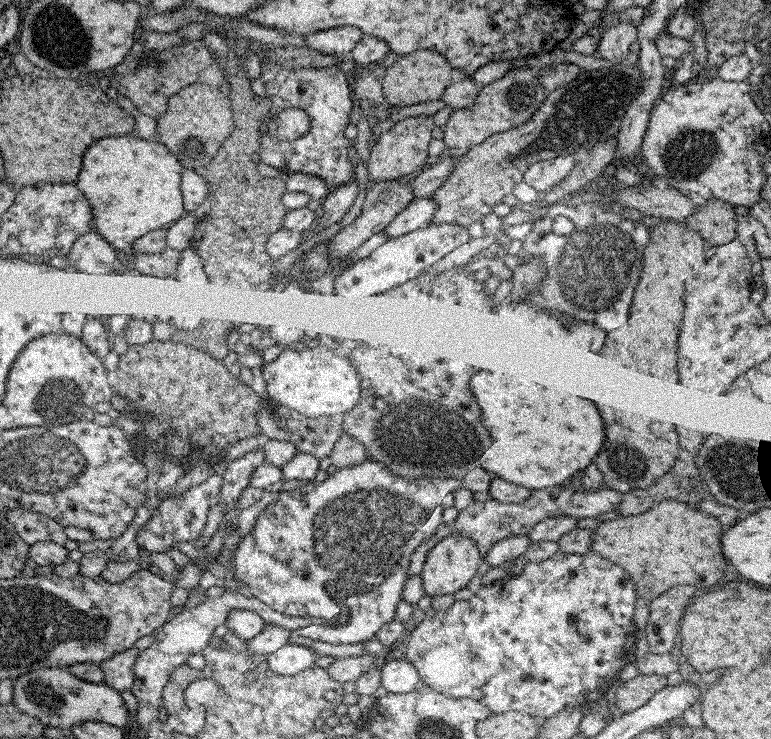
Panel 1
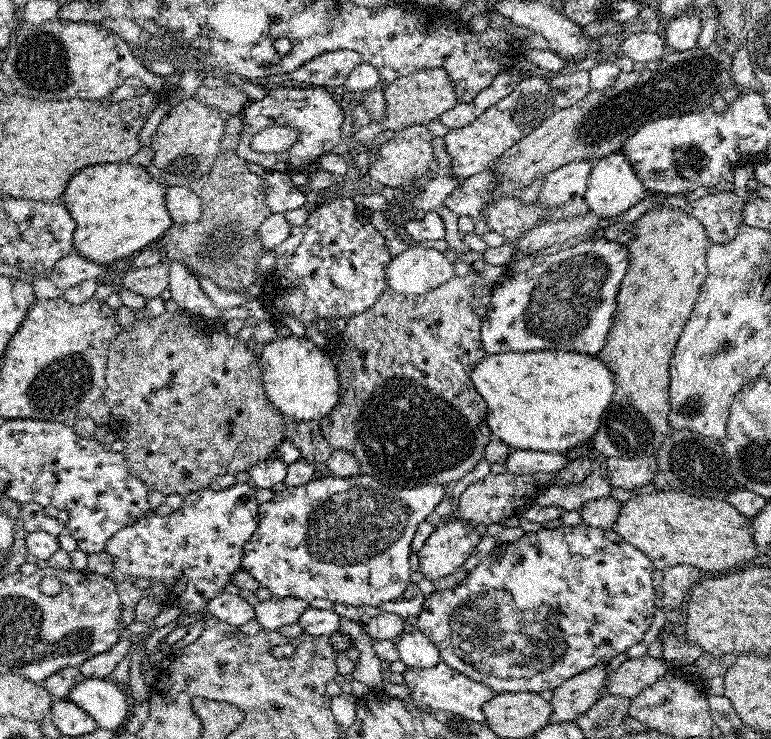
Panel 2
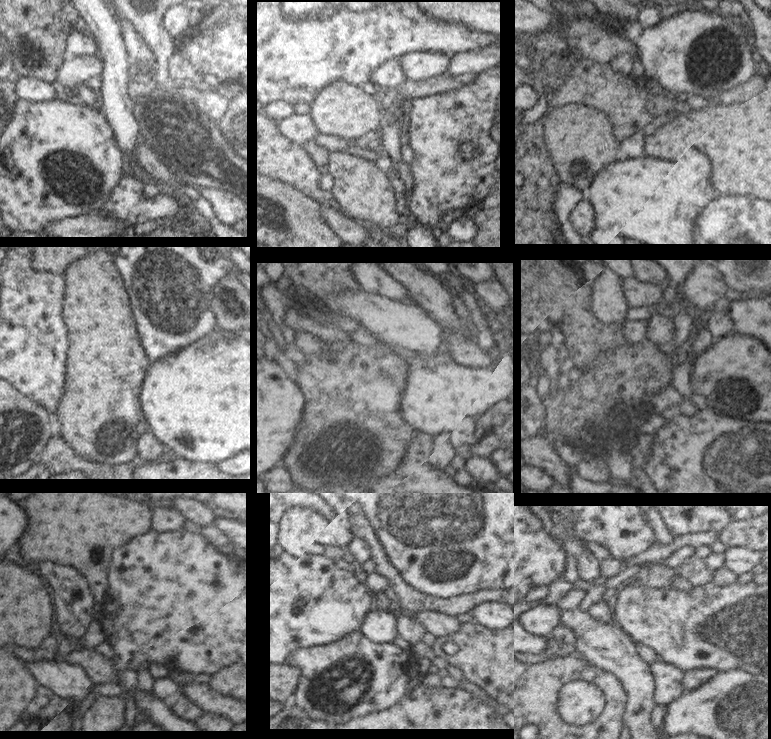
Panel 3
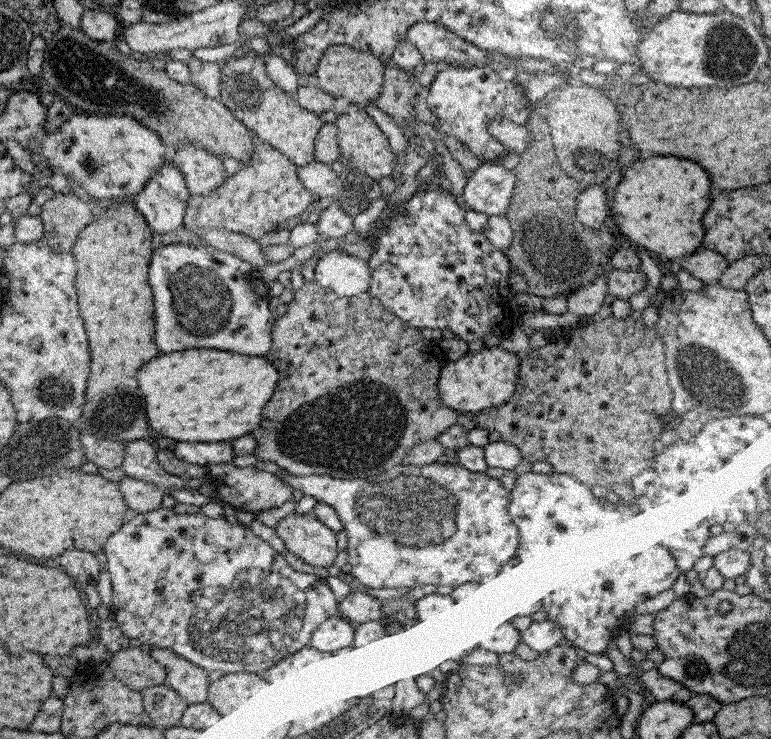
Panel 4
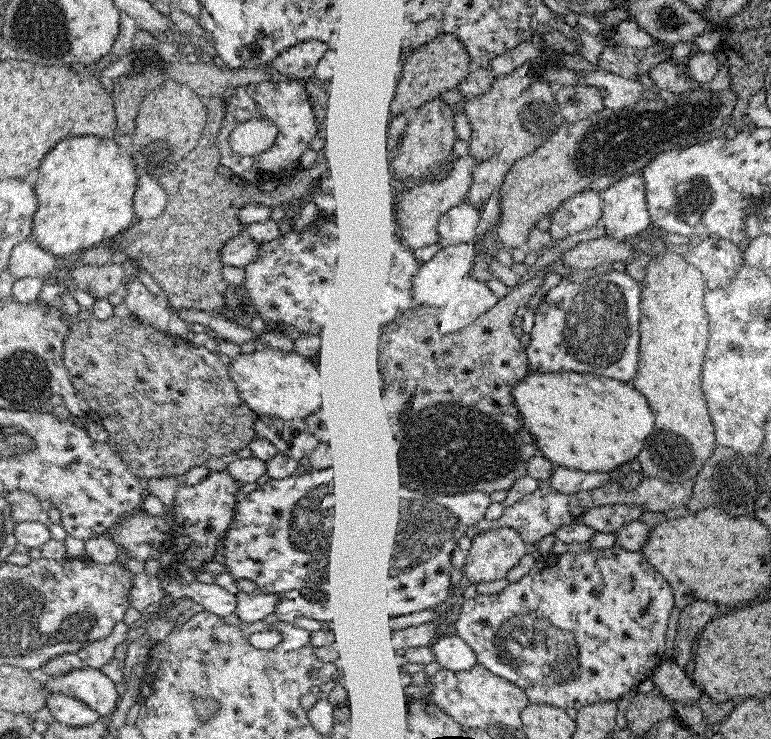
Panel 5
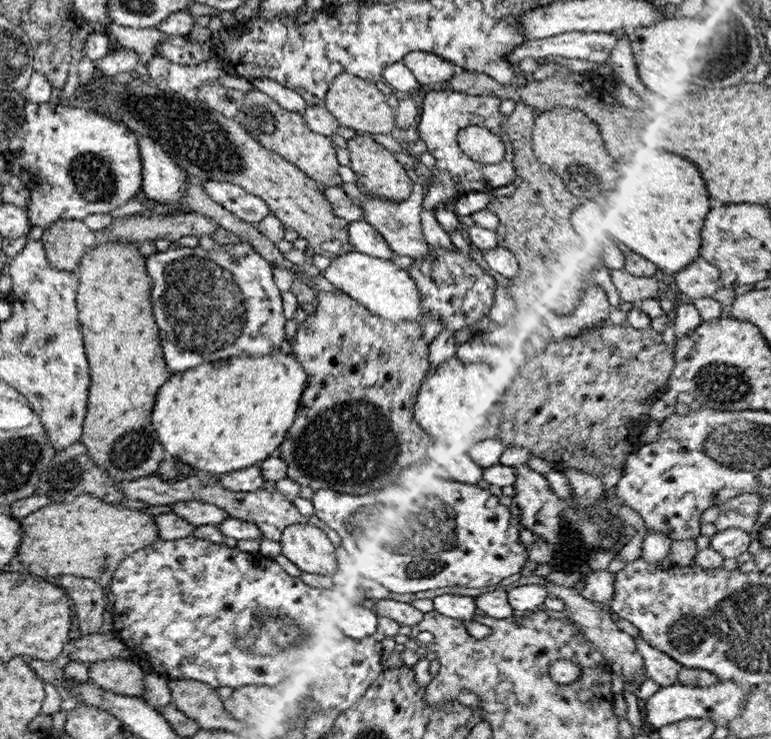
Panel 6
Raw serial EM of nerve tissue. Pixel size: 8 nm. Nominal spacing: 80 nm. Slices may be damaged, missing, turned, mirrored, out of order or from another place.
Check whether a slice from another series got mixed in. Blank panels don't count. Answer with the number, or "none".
none

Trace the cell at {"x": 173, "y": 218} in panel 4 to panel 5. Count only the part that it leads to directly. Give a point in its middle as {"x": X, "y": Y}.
{"x": 624, "y": 212}

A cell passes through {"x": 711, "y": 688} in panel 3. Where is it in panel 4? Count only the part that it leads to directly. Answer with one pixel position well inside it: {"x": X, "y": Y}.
{"x": 661, "y": 724}

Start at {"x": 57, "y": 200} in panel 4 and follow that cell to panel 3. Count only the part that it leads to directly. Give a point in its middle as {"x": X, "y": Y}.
{"x": 51, "y": 253}

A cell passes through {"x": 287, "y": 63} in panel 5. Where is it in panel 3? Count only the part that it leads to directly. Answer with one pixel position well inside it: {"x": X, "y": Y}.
{"x": 422, "y": 65}

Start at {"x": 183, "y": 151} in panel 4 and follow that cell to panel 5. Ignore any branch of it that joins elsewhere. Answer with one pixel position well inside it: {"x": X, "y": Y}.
{"x": 585, "y": 210}

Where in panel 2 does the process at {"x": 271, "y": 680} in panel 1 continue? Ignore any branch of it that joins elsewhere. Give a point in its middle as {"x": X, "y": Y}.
{"x": 291, "y": 733}

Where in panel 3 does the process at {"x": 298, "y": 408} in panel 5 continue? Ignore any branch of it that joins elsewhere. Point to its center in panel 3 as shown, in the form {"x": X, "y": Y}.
{"x": 440, "y": 398}

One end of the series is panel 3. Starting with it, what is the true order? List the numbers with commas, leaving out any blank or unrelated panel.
3, 1, 6, 5, 2, 4

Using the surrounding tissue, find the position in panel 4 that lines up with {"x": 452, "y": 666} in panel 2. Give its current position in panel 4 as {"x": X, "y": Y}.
{"x": 299, "y": 646}

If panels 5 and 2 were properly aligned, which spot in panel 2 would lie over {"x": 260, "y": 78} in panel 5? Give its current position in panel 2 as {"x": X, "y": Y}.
{"x": 282, "y": 85}

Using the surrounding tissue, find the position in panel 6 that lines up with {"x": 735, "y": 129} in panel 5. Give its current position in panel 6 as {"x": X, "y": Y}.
{"x": 59, "y": 105}

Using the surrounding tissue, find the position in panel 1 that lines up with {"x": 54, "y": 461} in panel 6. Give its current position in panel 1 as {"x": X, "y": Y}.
{"x": 703, "y": 470}

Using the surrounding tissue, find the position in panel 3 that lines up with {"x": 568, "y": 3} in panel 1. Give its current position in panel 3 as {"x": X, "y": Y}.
{"x": 197, "y": 26}

